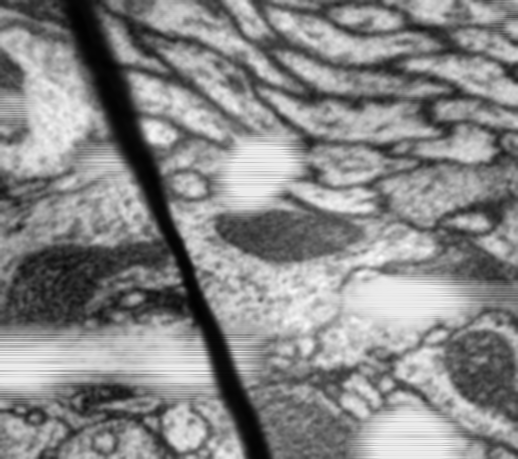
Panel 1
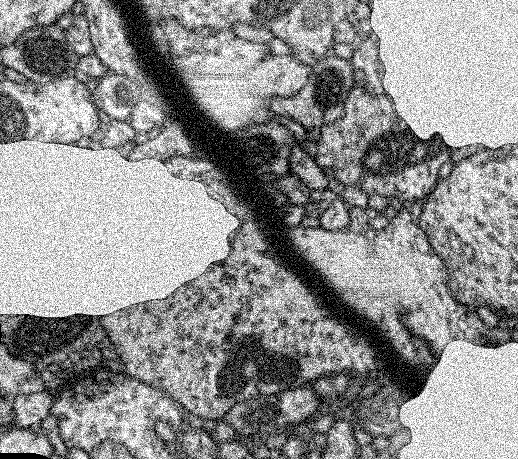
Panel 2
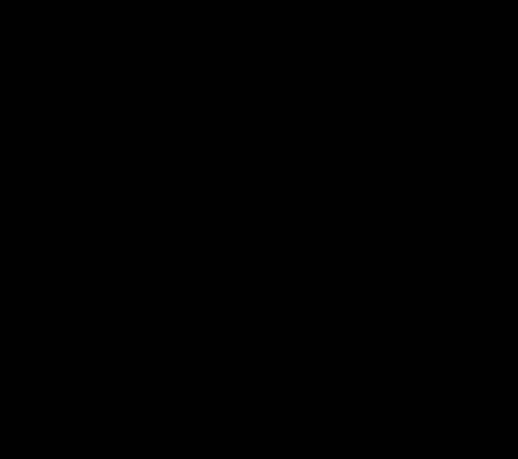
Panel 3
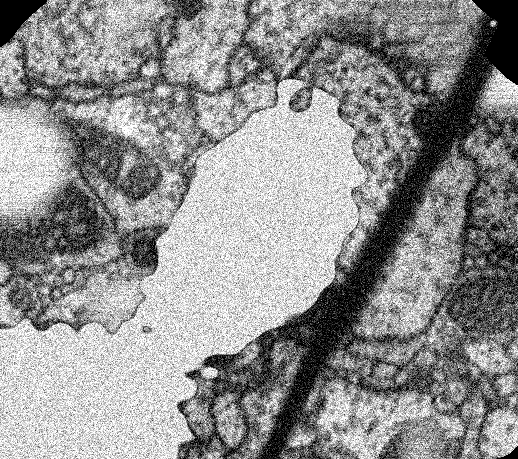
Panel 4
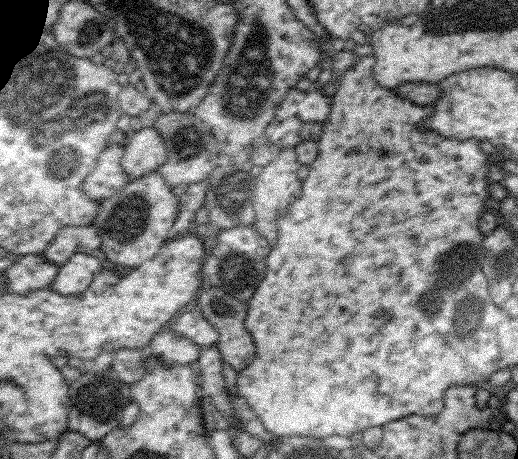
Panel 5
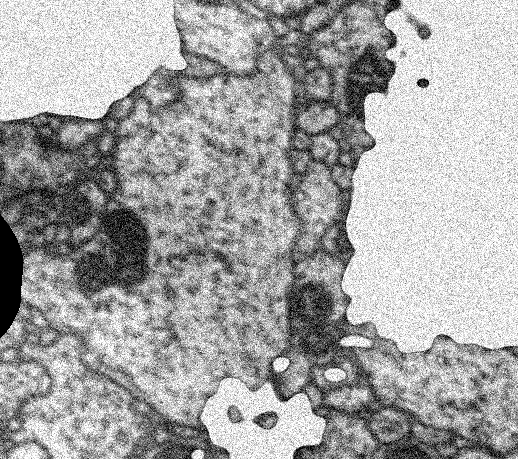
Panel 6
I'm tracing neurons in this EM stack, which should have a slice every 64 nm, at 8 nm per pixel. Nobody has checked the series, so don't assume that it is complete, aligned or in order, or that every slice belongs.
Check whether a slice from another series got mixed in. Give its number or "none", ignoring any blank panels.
1

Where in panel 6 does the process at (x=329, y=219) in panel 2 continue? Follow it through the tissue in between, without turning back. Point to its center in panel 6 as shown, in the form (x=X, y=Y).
(x=319, y=115)

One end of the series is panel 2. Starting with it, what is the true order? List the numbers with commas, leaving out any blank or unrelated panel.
2, 4, 5, 6

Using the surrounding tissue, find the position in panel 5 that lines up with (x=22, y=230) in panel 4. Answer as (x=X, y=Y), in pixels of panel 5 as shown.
(x=147, y=14)

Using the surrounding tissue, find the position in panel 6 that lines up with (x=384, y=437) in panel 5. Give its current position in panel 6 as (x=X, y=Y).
(x=124, y=407)

